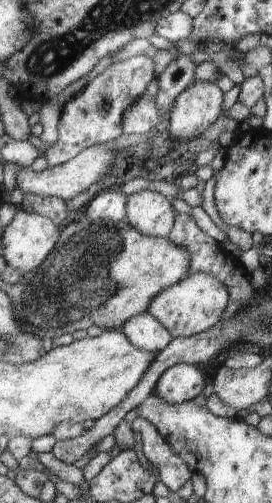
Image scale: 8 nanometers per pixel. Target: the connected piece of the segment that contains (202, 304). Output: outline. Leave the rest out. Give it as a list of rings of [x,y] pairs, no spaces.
[[[195,273],[163,289],[145,313],[156,318],[173,337],[190,337],[217,325],[230,301],[228,288],[214,275]]]

